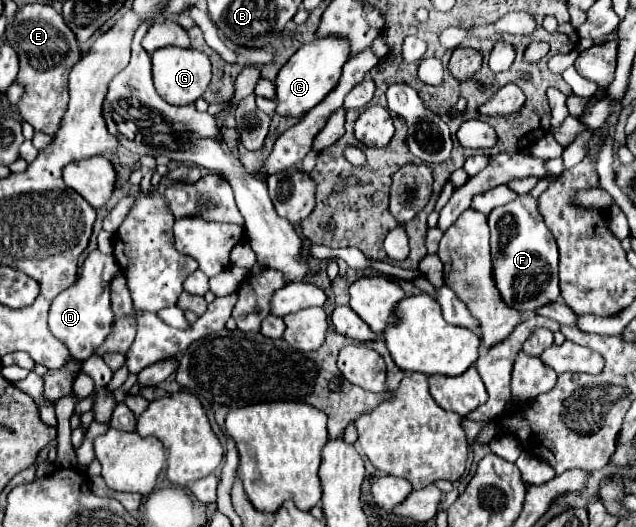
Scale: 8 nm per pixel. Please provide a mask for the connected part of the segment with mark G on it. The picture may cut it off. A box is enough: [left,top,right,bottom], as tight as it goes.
[152,47,210,105]

